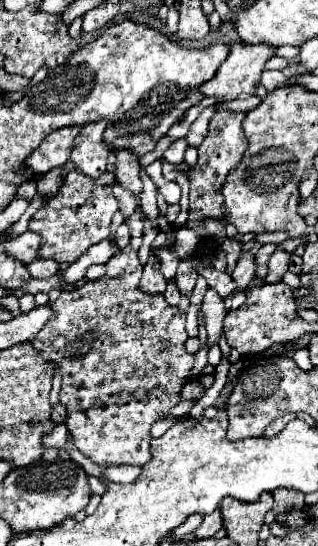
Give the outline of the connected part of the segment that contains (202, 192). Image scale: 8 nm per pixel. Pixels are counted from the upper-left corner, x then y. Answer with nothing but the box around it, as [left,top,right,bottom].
[187,110,247,250]

